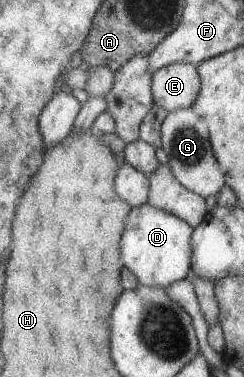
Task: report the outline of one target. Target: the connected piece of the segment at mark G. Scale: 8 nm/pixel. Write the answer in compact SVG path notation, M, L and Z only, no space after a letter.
M191 107L169 112L161 123L160 137L162 150L167 156L167 166L184 189L204 199L215 196L224 187L223 173L210 149L207 125Z

